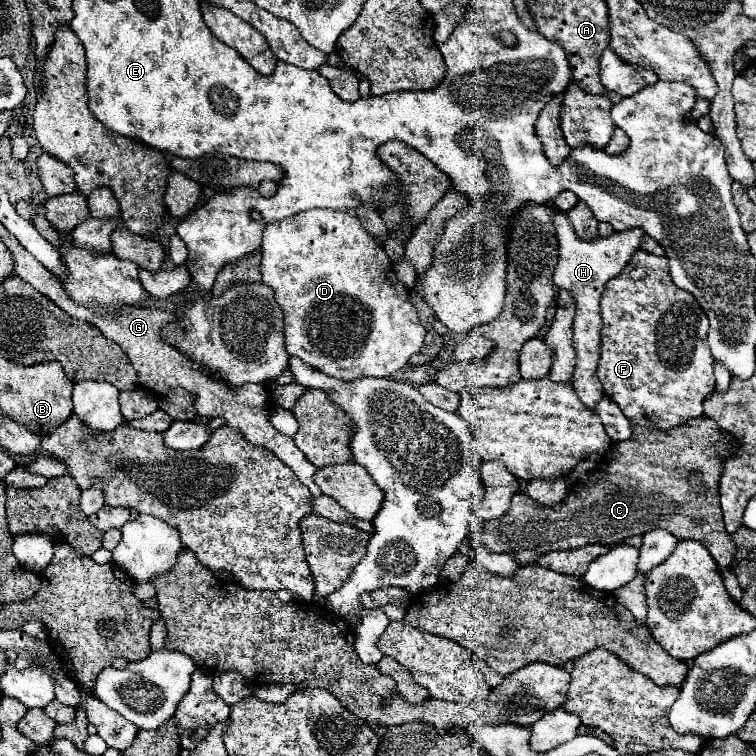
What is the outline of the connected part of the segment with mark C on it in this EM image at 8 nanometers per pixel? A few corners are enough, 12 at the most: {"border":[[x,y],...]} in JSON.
{"border":[[636,425],[602,473],[544,507],[518,493],[494,553],[612,547],[666,529],[718,567],[730,435]]}

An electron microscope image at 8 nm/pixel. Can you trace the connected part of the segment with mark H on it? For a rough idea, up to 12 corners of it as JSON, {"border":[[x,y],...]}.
{"border":[[554,209],[552,281],[576,299],[572,387],[596,411],[600,297],[640,247],[630,229],[580,241]]}

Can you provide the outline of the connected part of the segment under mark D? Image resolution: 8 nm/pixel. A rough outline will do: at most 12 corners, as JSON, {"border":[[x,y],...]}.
{"border":[[356,215],[268,223],[286,351],[342,379],[422,349],[410,291]]}

